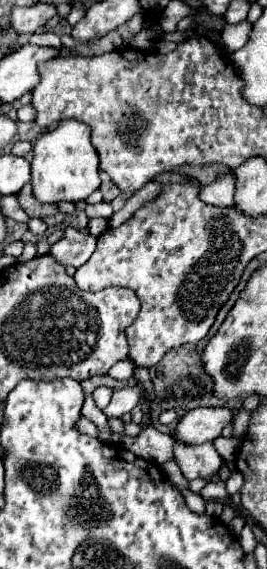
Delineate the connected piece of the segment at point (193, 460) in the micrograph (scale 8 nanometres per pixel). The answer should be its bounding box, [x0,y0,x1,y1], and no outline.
[175,442,223,480]

